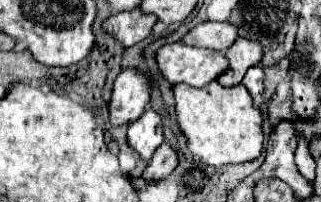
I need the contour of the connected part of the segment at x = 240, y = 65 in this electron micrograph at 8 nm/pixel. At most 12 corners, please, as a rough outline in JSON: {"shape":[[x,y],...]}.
{"shape":[[238,37],[226,51],[230,69],[218,79],[224,87],[242,83],[262,61],[260,43]]}

